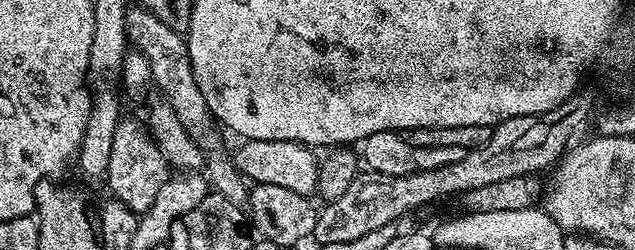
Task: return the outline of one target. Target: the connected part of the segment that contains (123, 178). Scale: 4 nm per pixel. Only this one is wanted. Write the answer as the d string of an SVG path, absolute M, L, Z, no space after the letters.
M123 117L115 128L115 136L112 139L111 159L104 182L110 185L109 193L118 198L136 215L145 214L152 204L160 196L160 192L166 187L168 181L168 163L165 154L154 141L149 129L132 119Z

